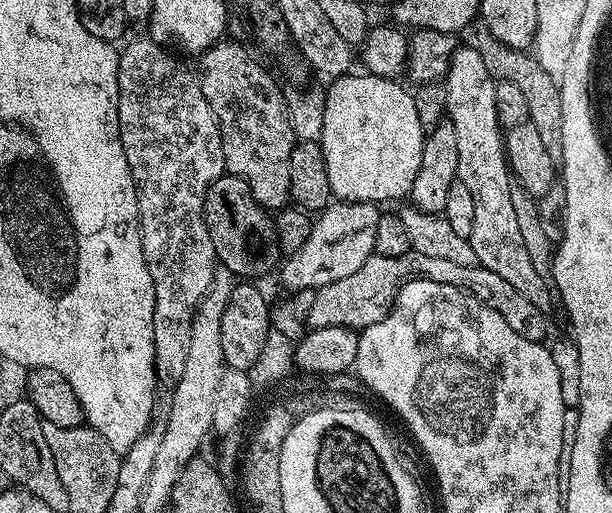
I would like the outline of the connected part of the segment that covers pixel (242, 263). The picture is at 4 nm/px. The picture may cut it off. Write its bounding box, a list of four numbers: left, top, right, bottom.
[203,173,281,281]

